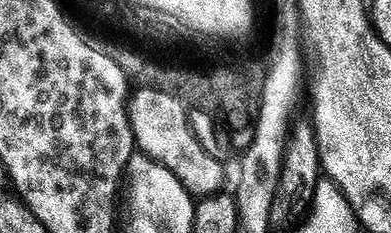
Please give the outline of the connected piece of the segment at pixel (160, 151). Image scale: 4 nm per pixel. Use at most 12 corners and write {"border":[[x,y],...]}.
{"border":[[138,88],[129,122],[140,152],[194,198],[218,196],[225,169],[193,137],[178,98]]}

